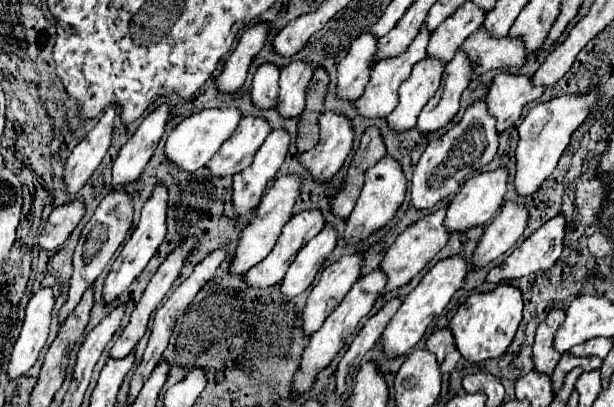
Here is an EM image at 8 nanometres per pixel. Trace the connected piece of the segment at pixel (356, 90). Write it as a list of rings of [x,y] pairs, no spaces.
[[[364,33],[360,35],[348,55],[338,65],[338,77],[336,77],[336,95],[338,99],[350,99],[354,101],[360,97],[360,91],[364,91],[364,85],[368,83],[368,61],[372,61],[372,51],[376,51],[376,39],[372,35]]]

